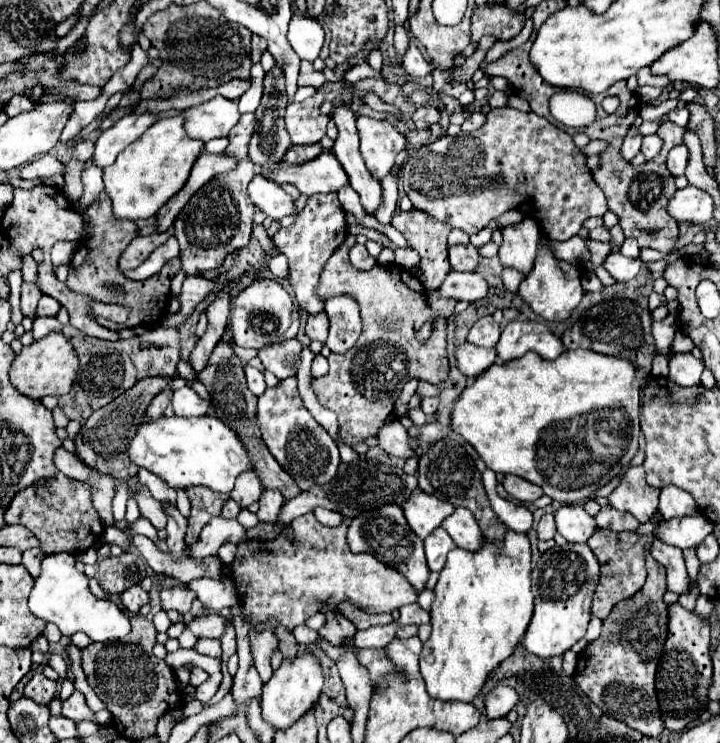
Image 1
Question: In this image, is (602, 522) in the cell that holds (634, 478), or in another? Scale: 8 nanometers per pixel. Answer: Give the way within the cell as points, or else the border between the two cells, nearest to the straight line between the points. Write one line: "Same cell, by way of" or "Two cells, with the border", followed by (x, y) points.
Two cells, with the border (609, 505), (623, 512), (630, 512), (635, 516), (636, 520), (639, 520), (640, 524)

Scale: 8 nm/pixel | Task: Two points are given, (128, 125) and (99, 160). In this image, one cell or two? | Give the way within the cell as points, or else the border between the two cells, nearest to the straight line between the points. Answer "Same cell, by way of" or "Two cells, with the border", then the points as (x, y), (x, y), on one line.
Same cell, by way of (107, 139)

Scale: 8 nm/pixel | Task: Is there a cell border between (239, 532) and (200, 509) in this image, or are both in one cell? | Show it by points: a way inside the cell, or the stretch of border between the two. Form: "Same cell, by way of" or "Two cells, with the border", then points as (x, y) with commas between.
Two cells, with the border (189, 545), (194, 544), (199, 539), (201, 530), (209, 520), (220, 516)

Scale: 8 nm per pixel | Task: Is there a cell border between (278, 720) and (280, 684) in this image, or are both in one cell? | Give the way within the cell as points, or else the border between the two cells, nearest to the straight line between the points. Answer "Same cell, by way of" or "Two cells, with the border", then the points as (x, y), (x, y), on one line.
Same cell, by way of (272, 702)

